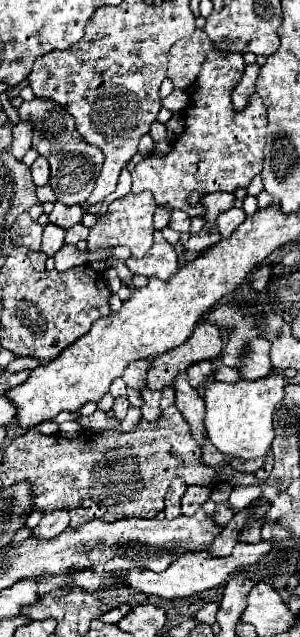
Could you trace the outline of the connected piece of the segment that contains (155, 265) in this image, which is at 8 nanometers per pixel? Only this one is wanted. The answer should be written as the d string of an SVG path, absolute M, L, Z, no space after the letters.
M154 231L154 245L142 259L130 257L126 265L134 275L158 277L162 281L170 279L178 271L174 247L164 239L162 231Z

